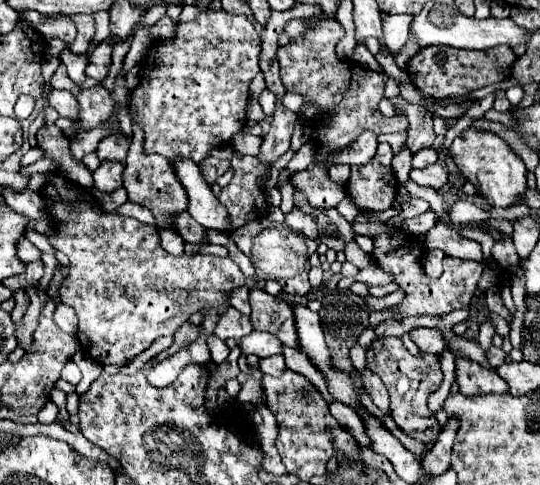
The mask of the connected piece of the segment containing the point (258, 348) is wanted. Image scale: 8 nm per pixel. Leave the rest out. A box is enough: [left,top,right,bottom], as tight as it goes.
[236,331,282,359]

